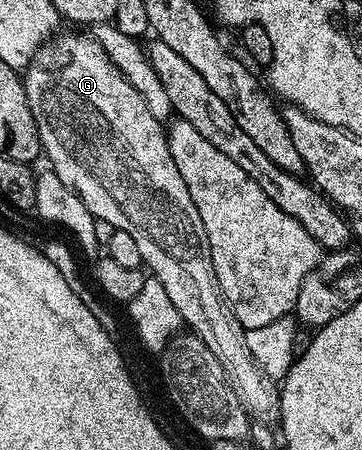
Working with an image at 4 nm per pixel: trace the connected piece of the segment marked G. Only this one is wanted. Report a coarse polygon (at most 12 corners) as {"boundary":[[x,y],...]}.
{"boundary":[[94,36],[22,74],[46,164],[129,231],[244,411],[280,386],[213,271],[164,126]]}

